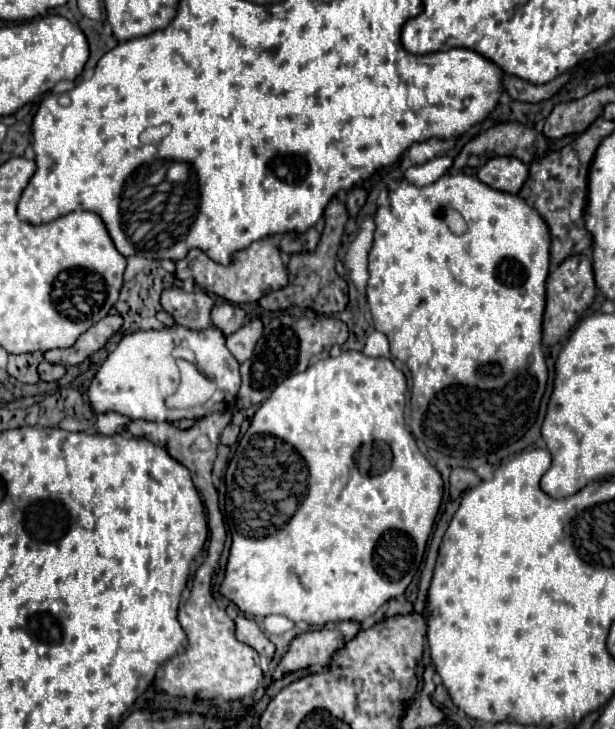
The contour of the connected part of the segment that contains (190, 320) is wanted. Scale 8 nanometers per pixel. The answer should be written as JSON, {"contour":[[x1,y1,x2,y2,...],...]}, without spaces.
{"contour":[[168,288,162,292,160,302,178,326,188,330,210,328,210,310,214,300,206,292,182,292,178,288]]}

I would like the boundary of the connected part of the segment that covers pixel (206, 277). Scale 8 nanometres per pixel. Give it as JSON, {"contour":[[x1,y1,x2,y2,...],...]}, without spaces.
{"contour":[[264,238,254,242,252,246,238,250,232,258,232,262,228,266,218,264,214,260,210,260,202,250,192,248,184,260,176,262,176,272,174,276,178,280,186,280,186,278,194,278,194,282,206,290,206,292,214,292,216,296,232,302,232,304,246,304,246,302,256,302,260,300,266,292,270,290,278,290,284,288,288,284,288,276,286,276,286,266,282,264,280,258,280,250,276,246,274,238]]}

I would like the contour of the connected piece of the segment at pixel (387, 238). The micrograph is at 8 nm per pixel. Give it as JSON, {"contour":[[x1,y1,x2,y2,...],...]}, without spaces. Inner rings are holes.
{"contour":[[444,174,434,184,428,186,412,186,406,180,398,184,398,188,388,196,390,204,378,208,376,212,376,232,374,232,374,244,370,250,370,280,368,280,368,306,372,312,372,320,376,316,376,330,384,332,390,340,390,352,394,358,404,362,412,372,412,424,410,430,414,438,422,440,428,448,438,450,442,454,454,456,454,458,468,458,468,456,486,456,490,452,498,452,516,440,520,440,530,426,536,422,538,406,546,390,548,382,548,368,546,368,546,356,542,346,542,316,546,308,546,278,548,278,548,266,550,266,550,232,548,224,544,224,544,218,520,196,500,192,494,188,488,188,488,184,466,176,450,176],[454,208,460,214,468,214,468,232,464,236,454,236,444,220,442,210]]}

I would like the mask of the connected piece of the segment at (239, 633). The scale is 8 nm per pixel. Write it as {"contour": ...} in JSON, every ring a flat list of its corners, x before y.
{"contour":[[238,616,236,620,236,638,248,646,252,646,258,654,266,656,266,658,272,658,274,654,274,644,264,636,264,632,258,628,258,624,250,618,244,618,244,616]]}

